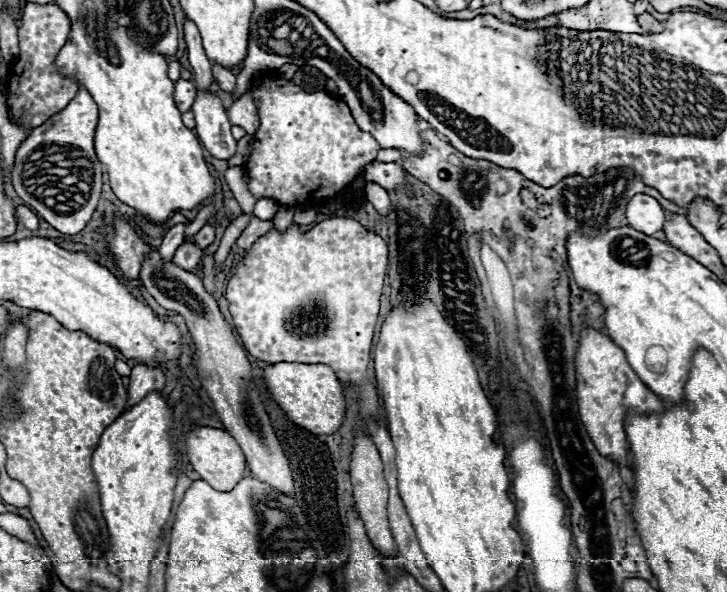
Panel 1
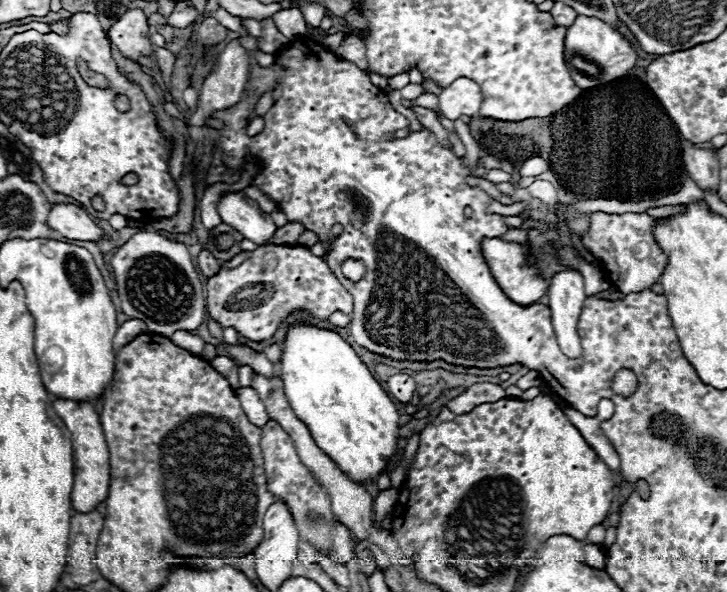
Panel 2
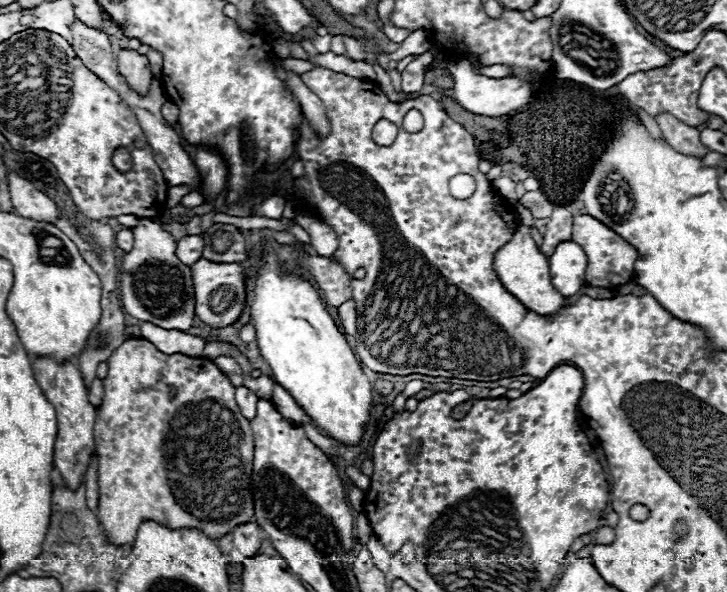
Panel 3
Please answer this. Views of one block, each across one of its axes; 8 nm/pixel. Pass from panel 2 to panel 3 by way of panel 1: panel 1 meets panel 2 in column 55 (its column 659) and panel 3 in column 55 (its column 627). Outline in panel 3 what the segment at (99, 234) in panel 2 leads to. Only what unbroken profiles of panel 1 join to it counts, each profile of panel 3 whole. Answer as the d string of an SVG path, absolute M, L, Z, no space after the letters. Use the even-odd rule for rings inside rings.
M6 172L8 178L8 190L14 210L20 216L32 218L32 220L52 220L58 216L56 204L40 190L36 190L26 178L18 176L16 172Z

